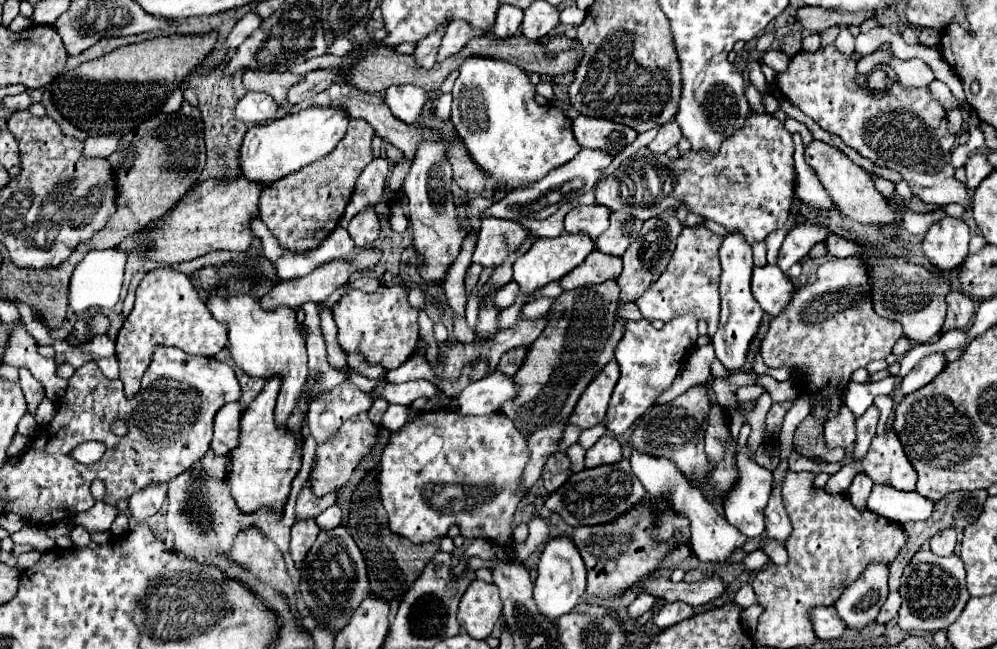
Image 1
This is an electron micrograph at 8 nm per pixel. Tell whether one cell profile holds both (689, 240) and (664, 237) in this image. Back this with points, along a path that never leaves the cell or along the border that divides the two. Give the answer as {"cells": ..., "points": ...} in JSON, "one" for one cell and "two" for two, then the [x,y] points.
{"cells":"two","points":[[635,302],[648,288],[648,285],[657,281],[666,270],[672,258],[672,253],[676,248],[676,239],[680,236],[683,228]]}

